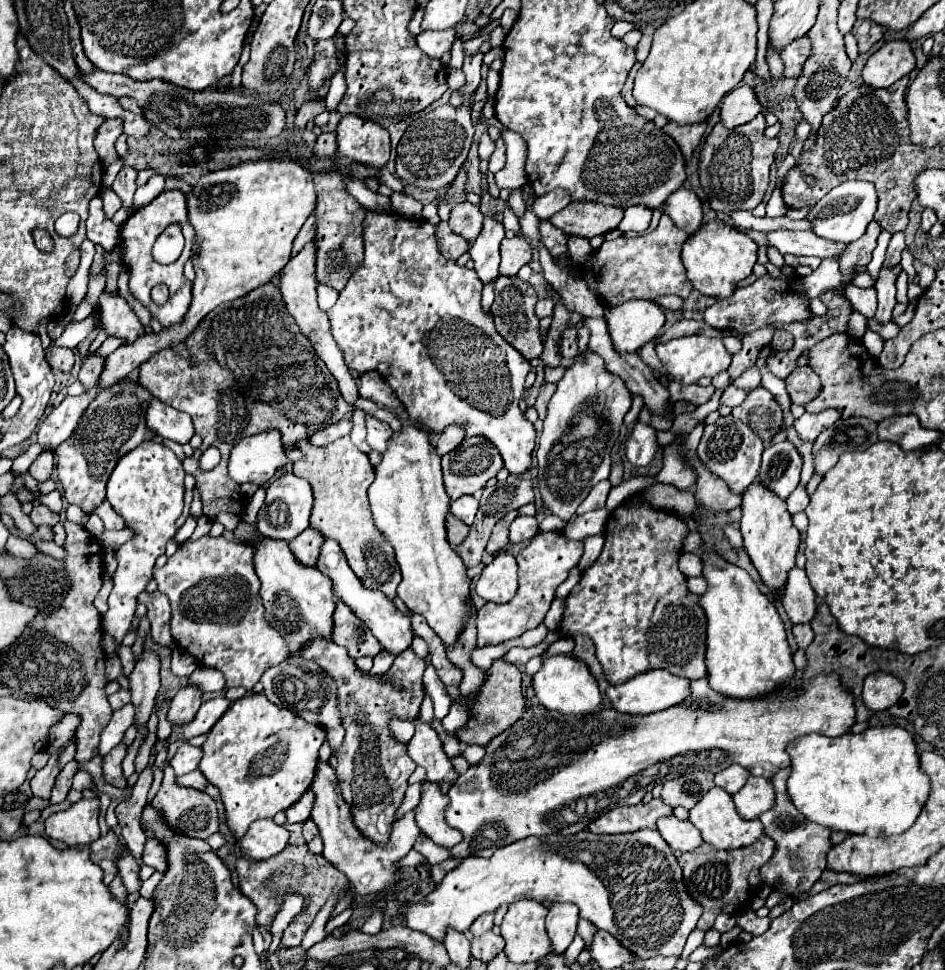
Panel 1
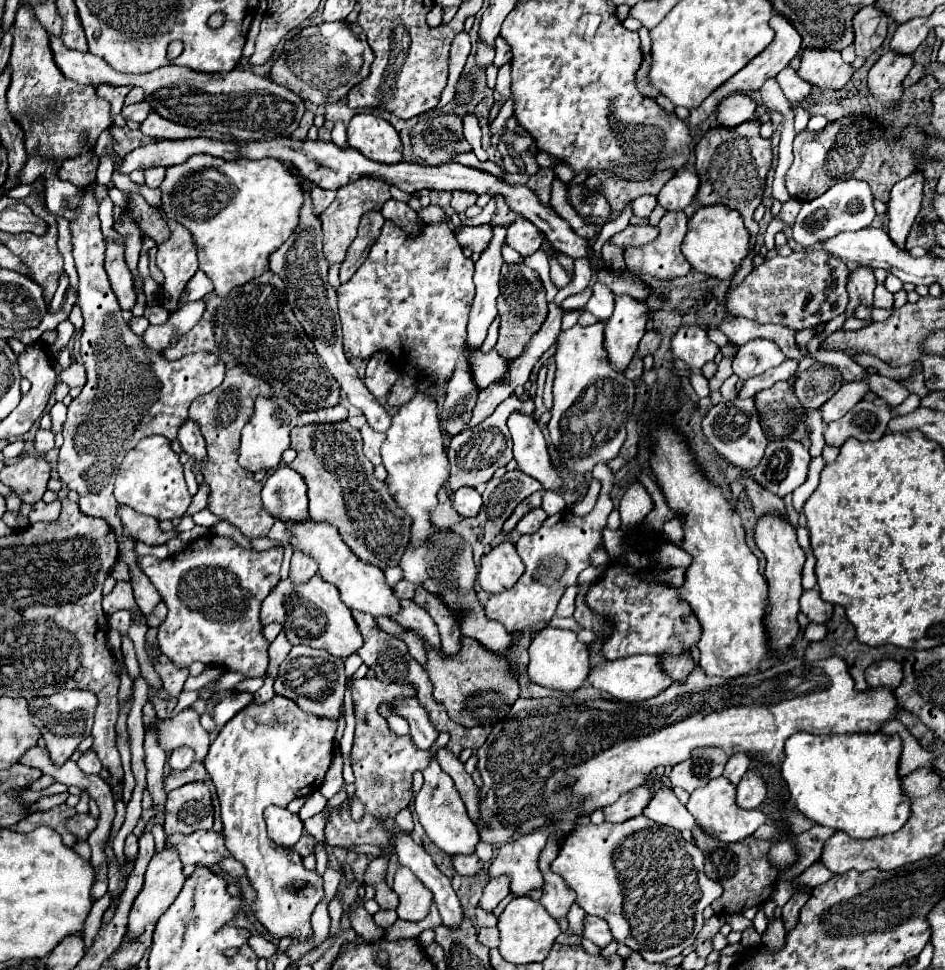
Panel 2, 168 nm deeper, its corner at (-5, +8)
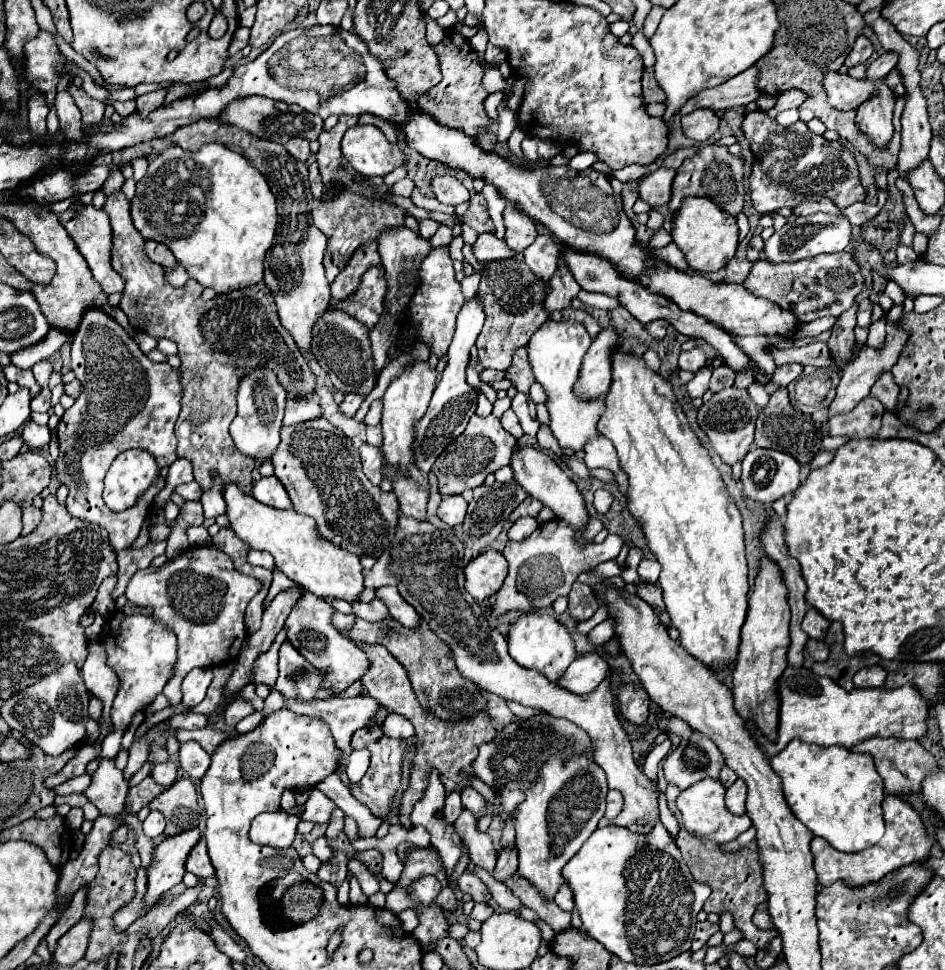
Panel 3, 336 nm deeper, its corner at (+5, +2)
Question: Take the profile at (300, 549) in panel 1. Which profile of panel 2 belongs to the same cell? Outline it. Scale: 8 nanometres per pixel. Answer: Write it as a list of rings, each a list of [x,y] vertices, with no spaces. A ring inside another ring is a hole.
[[[293,555],[289,575],[293,583],[307,583],[313,575],[317,575],[315,561],[309,555]]]

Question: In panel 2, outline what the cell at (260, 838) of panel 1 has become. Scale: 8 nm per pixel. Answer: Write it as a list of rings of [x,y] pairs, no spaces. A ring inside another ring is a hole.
[[[271,805],[265,811],[265,823],[267,823],[269,839],[281,847],[293,847],[303,833],[303,821],[299,819],[299,815],[283,807]]]

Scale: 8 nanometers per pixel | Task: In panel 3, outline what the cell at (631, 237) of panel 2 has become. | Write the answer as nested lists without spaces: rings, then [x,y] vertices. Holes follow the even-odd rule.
[[[657,229],[649,239],[649,247],[665,247],[667,243],[671,243],[671,235],[665,229]]]

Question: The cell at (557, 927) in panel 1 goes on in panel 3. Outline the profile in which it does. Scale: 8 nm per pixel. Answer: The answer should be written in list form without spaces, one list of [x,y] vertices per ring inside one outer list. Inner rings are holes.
[[[555,755],[541,769],[539,781],[533,783],[533,787],[525,793],[525,801],[517,807],[517,873],[525,877],[547,901],[551,901],[563,885],[561,867],[581,849],[581,845],[597,829],[597,823],[605,813],[607,791],[609,787],[605,781],[605,773],[599,765],[595,765],[583,755],[575,755],[567,763],[561,761],[561,755]]]

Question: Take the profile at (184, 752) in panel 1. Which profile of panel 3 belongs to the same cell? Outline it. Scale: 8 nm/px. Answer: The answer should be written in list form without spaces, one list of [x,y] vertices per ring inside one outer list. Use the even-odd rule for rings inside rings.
[[[173,761],[159,763],[159,765],[153,767],[151,775],[159,785],[171,785],[171,783],[177,781],[177,765]]]

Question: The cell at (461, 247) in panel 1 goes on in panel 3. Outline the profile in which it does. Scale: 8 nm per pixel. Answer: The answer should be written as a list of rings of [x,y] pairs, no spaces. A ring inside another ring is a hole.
[[[481,233],[477,237],[477,241],[473,243],[473,253],[483,263],[515,257],[515,253],[507,247],[507,243],[501,241],[501,239],[497,239],[493,233]]]

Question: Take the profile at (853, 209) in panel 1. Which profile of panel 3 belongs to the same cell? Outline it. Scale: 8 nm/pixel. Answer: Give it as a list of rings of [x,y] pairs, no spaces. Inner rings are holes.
[[[819,211],[807,217],[795,217],[787,221],[777,233],[771,235],[769,241],[765,241],[765,255],[773,263],[797,261],[822,253],[843,251],[849,245],[849,239],[851,239],[851,223],[845,219],[845,215],[825,215]]]

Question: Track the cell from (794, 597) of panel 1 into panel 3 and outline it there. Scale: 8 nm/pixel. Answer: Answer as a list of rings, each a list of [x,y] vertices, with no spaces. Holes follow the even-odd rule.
[[[809,607],[807,613],[805,613],[805,617],[803,617],[801,627],[803,627],[803,631],[805,631],[809,637],[813,637],[813,639],[823,639],[825,633],[827,633],[827,629],[829,629],[829,621],[827,621],[817,609]]]

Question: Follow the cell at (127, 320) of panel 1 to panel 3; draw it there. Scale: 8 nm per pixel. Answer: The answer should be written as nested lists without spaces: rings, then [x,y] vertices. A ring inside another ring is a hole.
[[[71,205],[67,209],[67,213],[61,215],[61,223],[63,227],[67,229],[67,233],[73,237],[77,249],[81,251],[81,255],[85,257],[95,281],[101,285],[103,293],[105,295],[111,295],[111,293],[123,293],[125,289],[125,279],[113,271],[113,265],[111,265],[111,249],[113,249],[113,231],[111,231],[111,223],[109,223],[109,217],[105,211],[97,211],[93,205],[85,205],[81,209],[81,217],[75,217],[73,215],[73,209],[75,205]]]

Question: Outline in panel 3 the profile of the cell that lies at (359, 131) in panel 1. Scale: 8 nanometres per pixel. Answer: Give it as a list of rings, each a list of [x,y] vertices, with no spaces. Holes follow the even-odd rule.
[[[353,125],[341,141],[341,153],[365,177],[385,177],[405,161],[403,151],[391,145],[375,125]]]

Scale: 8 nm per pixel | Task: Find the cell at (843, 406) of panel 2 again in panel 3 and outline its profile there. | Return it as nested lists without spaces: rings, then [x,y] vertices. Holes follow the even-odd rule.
[[[893,305],[893,309],[887,313],[887,341],[885,341],[885,347],[881,351],[865,347],[849,365],[845,365],[845,369],[841,371],[841,381],[837,385],[837,395],[835,395],[835,399],[831,401],[831,405],[827,409],[829,417],[851,411],[861,399],[865,399],[869,395],[873,383],[879,379],[879,373],[887,371],[887,369],[891,369],[895,365],[895,361],[897,361],[897,357],[901,353],[901,347],[907,341],[907,337],[905,337],[907,333],[903,329],[897,329],[897,321],[901,319],[901,313],[903,313],[903,305]]]

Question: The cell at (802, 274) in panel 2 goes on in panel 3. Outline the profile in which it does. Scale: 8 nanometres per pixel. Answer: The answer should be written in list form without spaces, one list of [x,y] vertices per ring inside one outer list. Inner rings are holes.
[[[829,253],[809,257],[805,261],[795,261],[789,265],[773,265],[771,261],[759,259],[753,263],[749,275],[743,281],[743,287],[749,289],[755,297],[769,299],[781,309],[789,309],[797,321],[813,321],[825,315],[839,317],[855,303],[855,295],[863,291],[863,275],[851,253]]]

